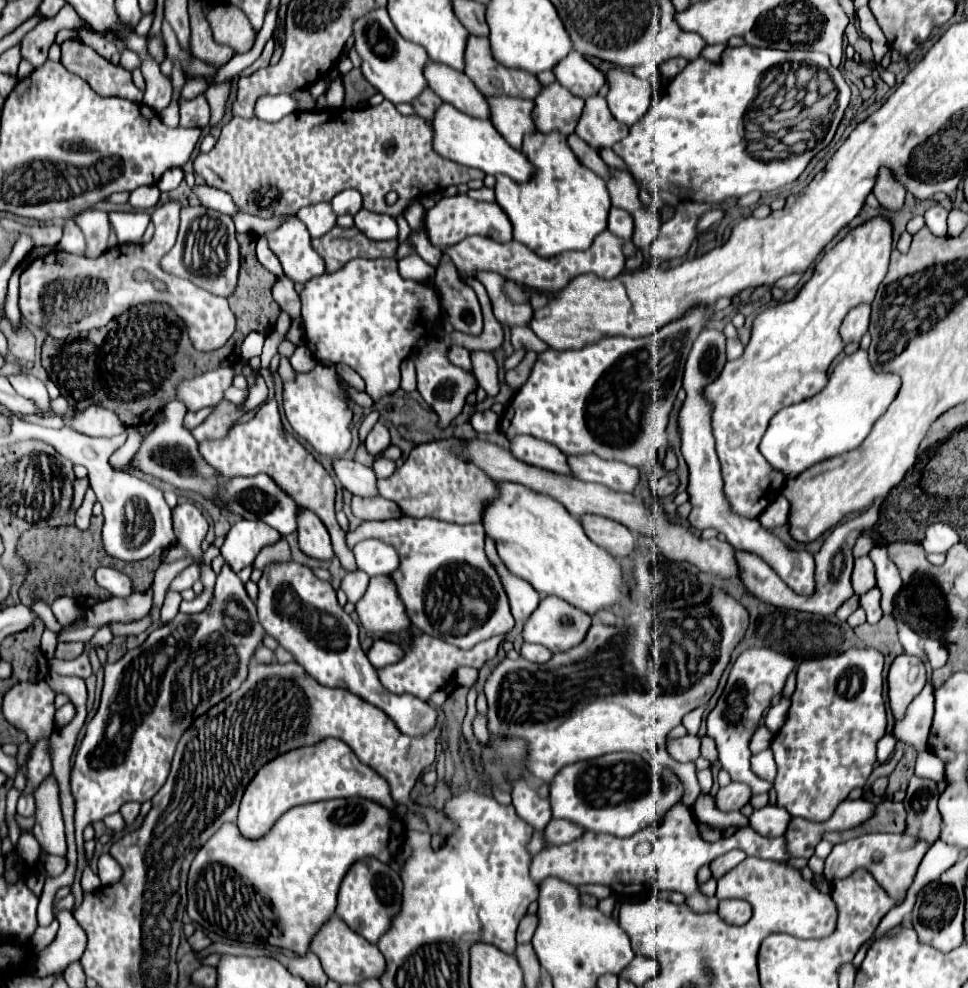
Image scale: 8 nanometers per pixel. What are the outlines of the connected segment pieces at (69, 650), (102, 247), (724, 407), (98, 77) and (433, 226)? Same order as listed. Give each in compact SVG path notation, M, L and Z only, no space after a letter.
M67 642L67 644L57 644L55 658L59 660L75 660L83 652L83 642Z
M85 210L85 212L81 212L79 216L75 216L75 224L79 224L81 232L85 234L87 248L89 248L91 252L95 250L95 256L101 256L101 254L109 248L111 226L109 226L107 212Z
M873 218L853 228L841 242L837 242L829 252L825 252L825 256L815 266L815 274L793 300L767 308L755 318L751 340L745 346L743 356L739 360L727 362L721 376L705 388L705 396L715 404L713 436L725 482L723 492L735 514L745 518L759 518L759 514L771 504L771 500L775 500L775 496L781 494L781 488L785 486L787 478L779 470L773 470L771 464L761 456L759 442L769 426L769 420L781 408L797 404L825 388L827 370L835 360L835 356L843 352L839 326L851 308L871 302L875 298L877 286L883 282L887 274L889 254L891 254L891 224L885 218Z
M65 40L61 44L61 64L83 78L99 96L119 96L131 102L143 100L143 92L133 84L131 72L111 64L79 40Z
M457 194L457 196L451 196L451 198L441 198L427 212L425 226L427 226L427 236L429 236L431 244L437 246L439 250L455 246L461 240L465 240L469 236L475 236L475 234L491 238L495 242L509 242L513 238L511 236L511 222L507 220L507 214L499 208L497 202L493 202L493 204L477 202L477 200L471 200L465 194Z

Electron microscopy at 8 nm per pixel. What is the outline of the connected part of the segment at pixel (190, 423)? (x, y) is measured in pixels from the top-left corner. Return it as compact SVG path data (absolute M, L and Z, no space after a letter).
M206 407L196 412L187 412L184 417L184 426L192 430L199 426L213 411L212 407Z

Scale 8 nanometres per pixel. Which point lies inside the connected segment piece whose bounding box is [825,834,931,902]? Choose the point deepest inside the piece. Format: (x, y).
(893, 859)

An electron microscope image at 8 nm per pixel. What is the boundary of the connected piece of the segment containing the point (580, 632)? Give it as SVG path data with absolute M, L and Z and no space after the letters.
M547 596L531 614L523 628L525 642L541 644L551 650L569 650L577 646L591 626L591 616L573 608L561 598Z

